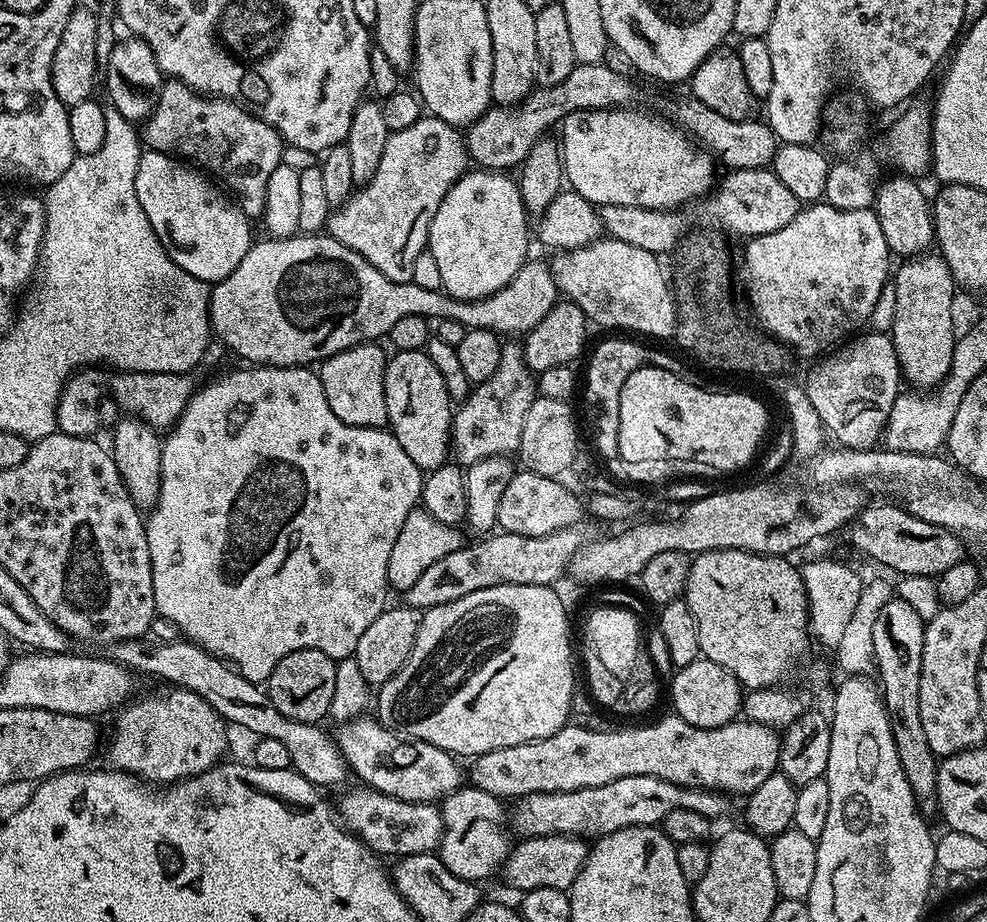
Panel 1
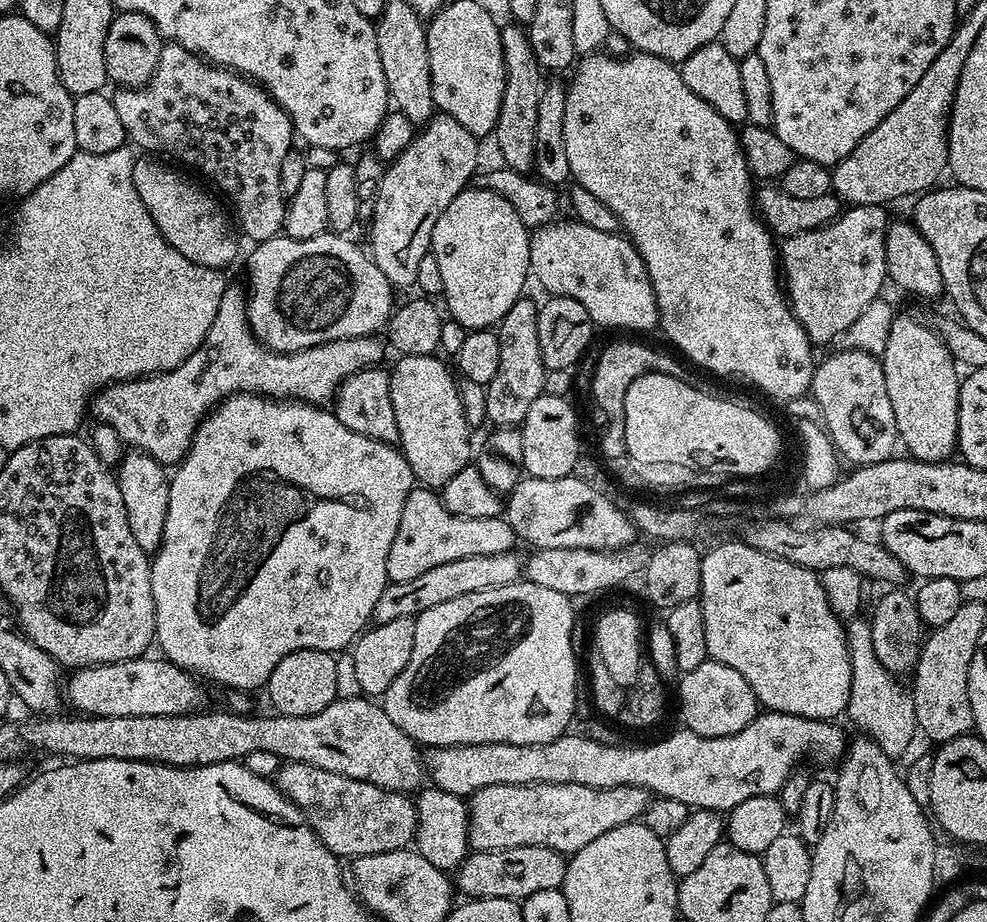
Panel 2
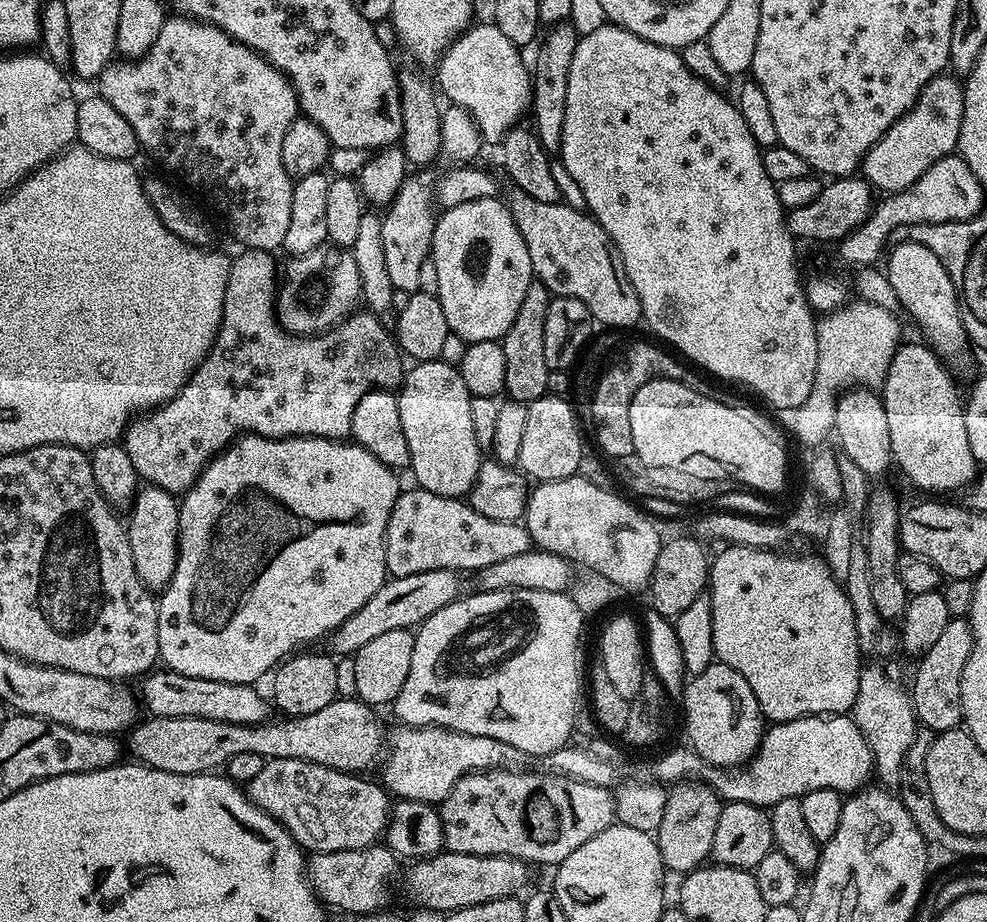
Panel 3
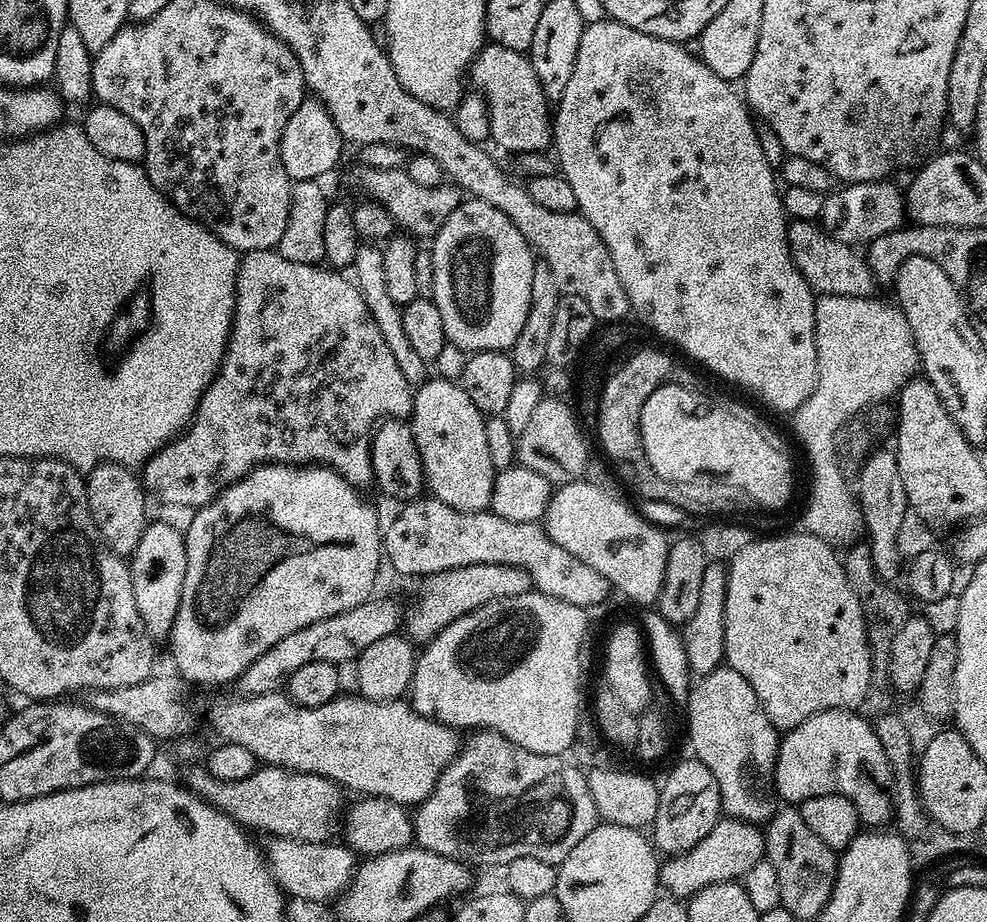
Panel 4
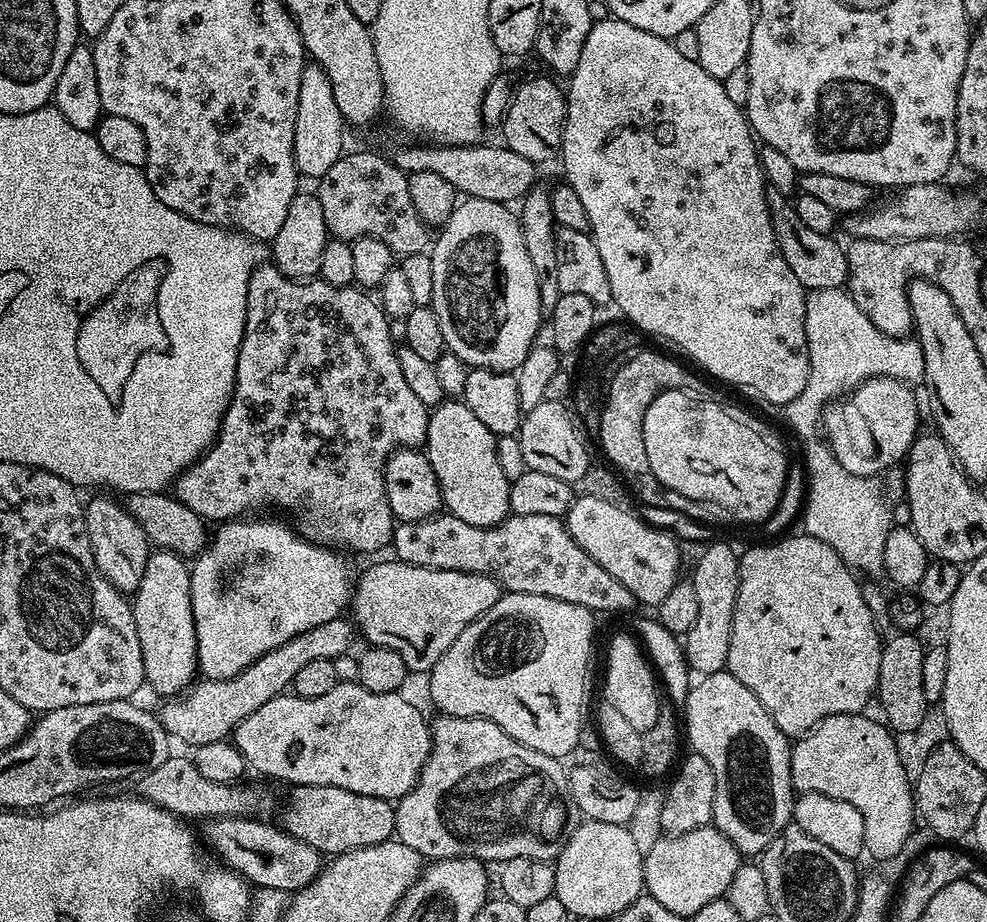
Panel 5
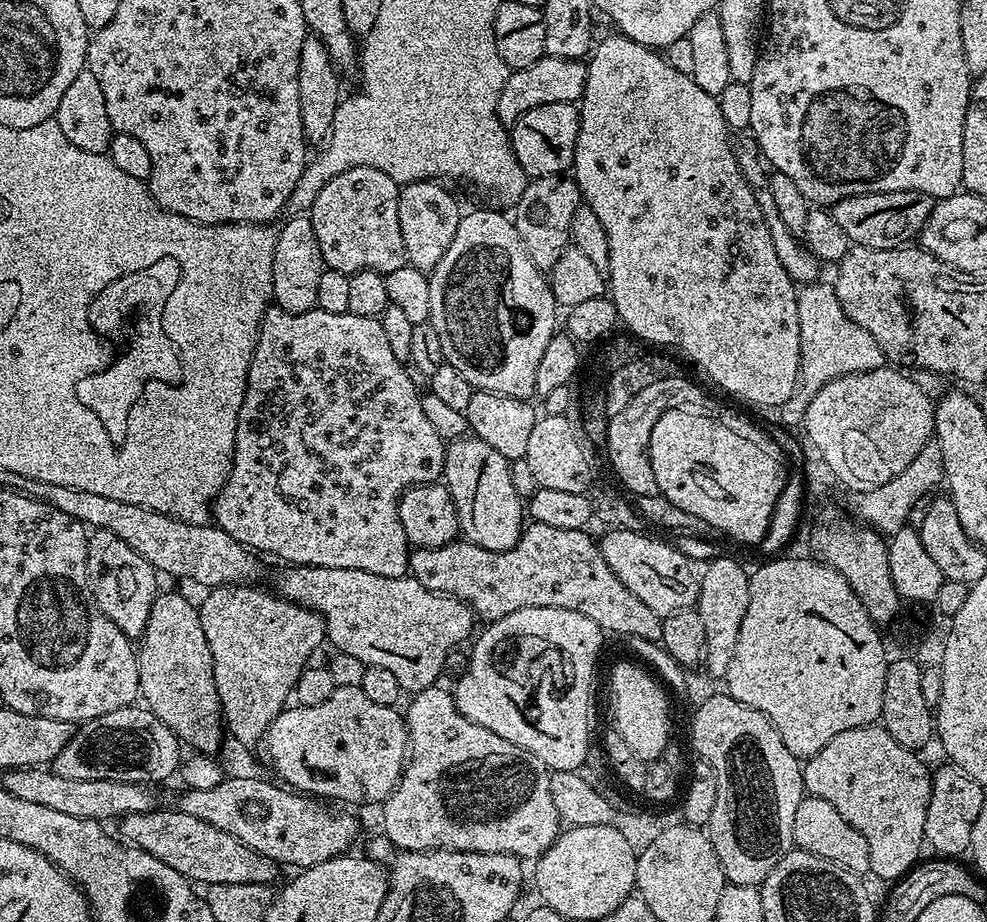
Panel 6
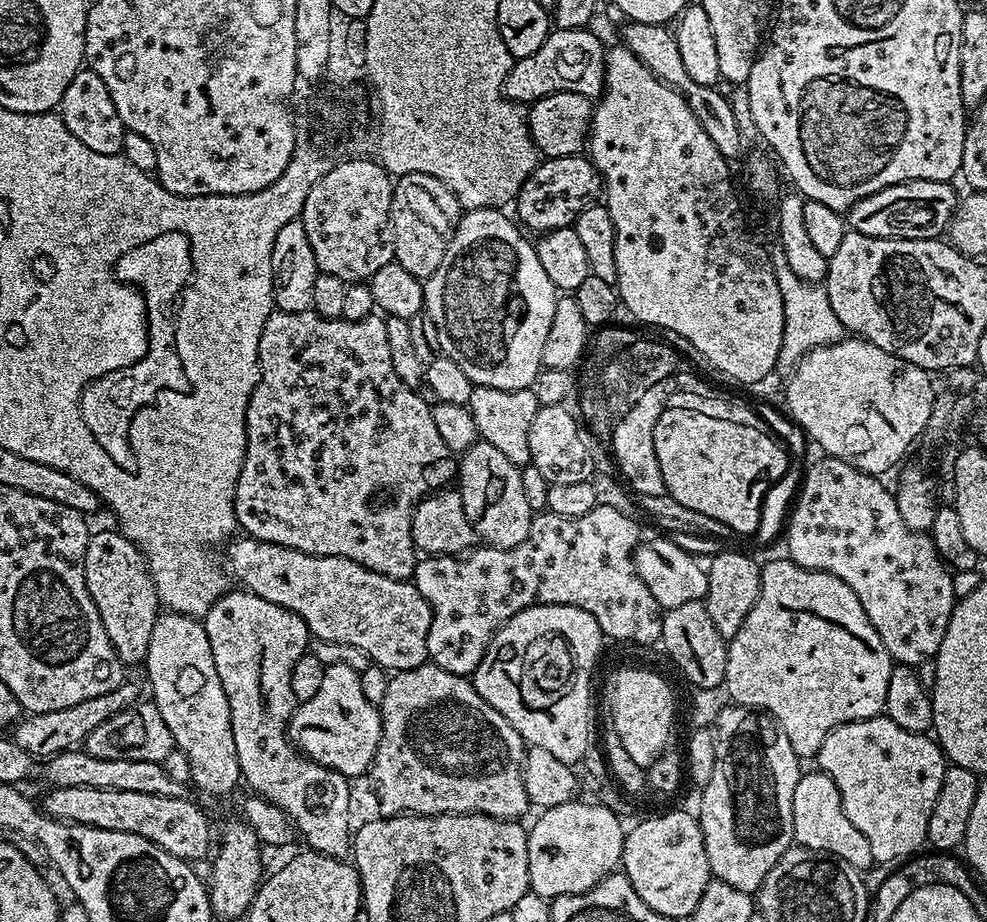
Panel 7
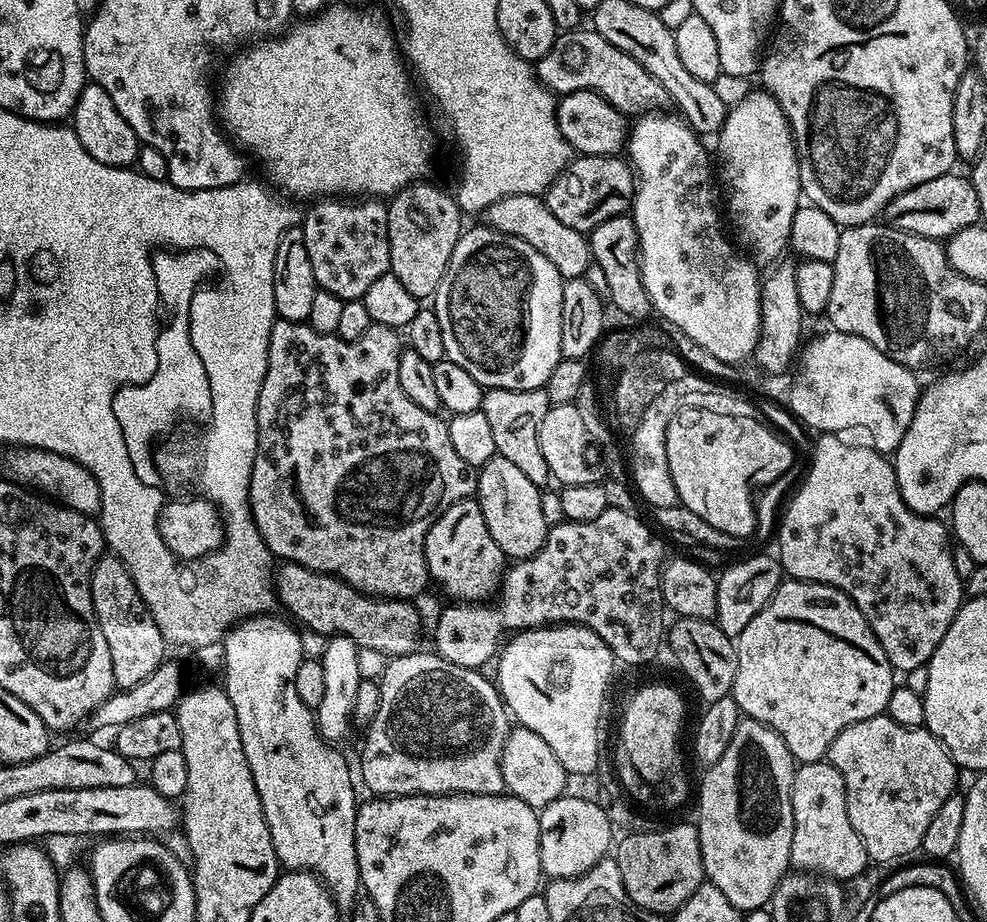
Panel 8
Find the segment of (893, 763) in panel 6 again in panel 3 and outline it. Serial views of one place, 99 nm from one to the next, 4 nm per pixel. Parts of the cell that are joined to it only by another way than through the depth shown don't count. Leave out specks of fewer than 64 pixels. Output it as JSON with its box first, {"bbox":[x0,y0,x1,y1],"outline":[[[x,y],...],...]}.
{"bbox":[703,714,873,810],"outline":[[[848,714],[826,716],[803,716],[797,720],[782,720],[773,723],[765,731],[760,748],[744,767],[703,769],[703,783],[708,784],[720,795],[721,801],[737,800],[747,804],[756,804],[768,810],[772,805],[782,802],[782,798],[799,798],[810,794],[810,790],[834,790],[841,794],[859,792],[869,783],[868,775],[873,775],[871,748],[862,730]]]}

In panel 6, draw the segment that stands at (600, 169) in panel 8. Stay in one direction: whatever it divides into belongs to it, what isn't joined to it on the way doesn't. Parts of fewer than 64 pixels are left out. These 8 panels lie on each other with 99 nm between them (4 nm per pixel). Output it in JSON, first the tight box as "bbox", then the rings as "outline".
{"bbox":[514,174,582,270],"outline":[[[556,174],[533,175],[533,180],[521,190],[520,197],[516,200],[516,216],[514,215],[516,236],[522,238],[522,246],[526,246],[525,253],[530,254],[532,263],[542,270],[550,270],[560,256],[565,243],[563,240],[566,240],[572,226],[574,210],[582,200],[577,181],[571,175],[552,175]]]}

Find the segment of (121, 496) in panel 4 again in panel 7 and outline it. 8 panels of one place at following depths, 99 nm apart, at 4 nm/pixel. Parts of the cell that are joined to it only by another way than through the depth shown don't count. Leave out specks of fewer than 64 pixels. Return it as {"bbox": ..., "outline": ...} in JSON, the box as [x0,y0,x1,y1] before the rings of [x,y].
{"bbox":[84,529,160,666],"outline":[[[115,529],[95,531],[87,542],[84,577],[91,600],[102,618],[103,628],[121,663],[126,666],[141,665],[148,657],[154,622],[160,615],[157,590],[144,555],[136,544]]]}

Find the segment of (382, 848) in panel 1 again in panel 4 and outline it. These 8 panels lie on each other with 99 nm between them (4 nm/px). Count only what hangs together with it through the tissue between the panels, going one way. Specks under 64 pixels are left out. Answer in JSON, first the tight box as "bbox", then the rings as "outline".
{"bbox":[186,764,346,842],"outline":[[[276,764],[258,766],[254,770],[254,774],[242,778],[239,782],[222,782],[222,778],[214,778],[214,774],[210,774],[207,767],[204,766],[192,768],[188,772],[186,787],[202,797],[206,803],[213,804],[215,808],[222,810],[230,818],[234,818],[234,822],[238,822],[245,830],[257,828],[260,832],[268,832],[269,837],[285,836],[306,842],[331,841],[335,837],[332,835],[335,832],[337,835],[338,829],[341,827],[342,813],[346,808],[345,793],[340,785],[322,778],[318,774],[306,774],[298,770],[280,768]]]}

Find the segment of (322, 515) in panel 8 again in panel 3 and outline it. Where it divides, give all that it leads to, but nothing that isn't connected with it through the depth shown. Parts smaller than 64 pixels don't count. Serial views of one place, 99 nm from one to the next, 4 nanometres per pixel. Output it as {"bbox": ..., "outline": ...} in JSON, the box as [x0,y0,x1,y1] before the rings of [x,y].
{"bbox":[122,248,406,494],"outline":[[[249,248],[241,251],[240,257],[235,257],[230,266],[230,278],[226,278],[226,298],[222,306],[222,322],[218,334],[212,338],[212,348],[200,365],[192,371],[192,376],[178,390],[178,394],[169,400],[167,404],[161,404],[159,408],[151,409],[147,413],[148,420],[144,418],[133,418],[128,421],[127,428],[124,429],[122,443],[126,454],[130,454],[130,462],[134,462],[134,470],[140,476],[141,481],[147,484],[158,486],[162,490],[173,494],[183,494],[194,486],[194,482],[202,474],[202,470],[214,457],[223,452],[231,445],[232,441],[244,434],[255,434],[265,436],[271,440],[284,440],[288,436],[321,436],[327,440],[344,440],[352,430],[352,415],[354,406],[373,390],[396,390],[399,389],[406,371],[405,361],[402,353],[394,339],[393,333],[384,329],[385,321],[379,316],[372,315],[367,310],[357,310],[351,316],[347,316],[340,324],[336,324],[328,332],[319,332],[317,336],[294,336],[280,325],[276,319],[276,309],[274,307],[274,293],[278,288],[278,264],[272,261],[272,252],[263,252],[257,248]]]}

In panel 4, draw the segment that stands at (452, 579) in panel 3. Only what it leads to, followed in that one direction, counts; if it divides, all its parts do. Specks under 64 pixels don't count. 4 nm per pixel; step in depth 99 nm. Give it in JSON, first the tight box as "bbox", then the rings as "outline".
{"bbox":[238,598,402,697],"outline":[[[371,598],[364,604],[354,606],[353,609],[346,610],[342,614],[334,614],[330,618],[322,618],[322,622],[310,622],[310,626],[302,626],[302,630],[294,630],[294,634],[286,634],[286,638],[282,638],[274,646],[270,646],[270,650],[266,650],[266,654],[258,654],[258,658],[254,658],[254,662],[240,676],[238,687],[241,688],[245,697],[265,696],[271,692],[279,692],[285,687],[290,678],[290,674],[294,674],[294,670],[298,670],[301,666],[306,666],[306,662],[330,662],[338,665],[347,660],[358,659],[362,654],[362,650],[366,650],[366,646],[370,646],[373,642],[378,642],[378,638],[386,638],[393,635],[397,631],[396,628],[402,624],[402,608],[395,604],[392,600],[377,600]]]}

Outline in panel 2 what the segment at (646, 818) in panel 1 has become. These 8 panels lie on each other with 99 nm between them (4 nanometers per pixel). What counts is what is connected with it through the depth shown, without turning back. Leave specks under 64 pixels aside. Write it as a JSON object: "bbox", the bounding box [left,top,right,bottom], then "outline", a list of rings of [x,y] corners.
{"bbox":[467,784,650,854],"outline":[[[511,784],[510,786],[482,786],[467,801],[468,843],[475,851],[493,852],[514,846],[546,846],[561,854],[582,850],[586,842],[594,842],[598,834],[639,821],[650,803],[650,793],[638,786],[587,788],[577,784]]]}

